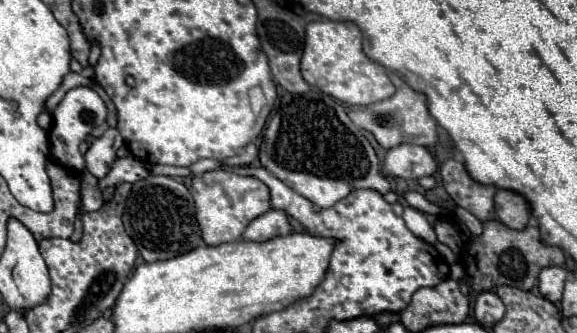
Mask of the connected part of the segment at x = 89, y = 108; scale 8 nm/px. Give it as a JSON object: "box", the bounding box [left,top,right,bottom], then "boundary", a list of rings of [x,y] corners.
{"box":[50,87,106,171],"boundary":[[[74,87],[66,93],[66,97],[58,103],[58,107],[52,113],[52,129],[50,129],[50,147],[52,157],[70,171],[82,171],[84,169],[84,156],[80,152],[80,144],[96,125],[102,125],[106,121],[106,105],[98,97],[96,91],[90,87]]]}

